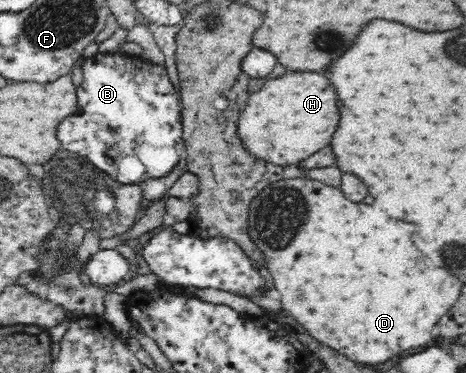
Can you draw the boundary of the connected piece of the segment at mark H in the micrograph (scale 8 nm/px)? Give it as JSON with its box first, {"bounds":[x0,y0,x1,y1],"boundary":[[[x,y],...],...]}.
{"bounds":[237,72,339,167],"boundary":[[[289,72],[281,78],[265,82],[265,86],[258,92],[249,95],[247,104],[237,121],[237,135],[251,155],[255,155],[267,163],[286,167],[291,164],[299,165],[307,156],[311,156],[317,150],[321,150],[323,146],[327,146],[333,132],[337,130],[337,124],[339,124],[337,94],[335,94],[331,82],[317,72]]]}

